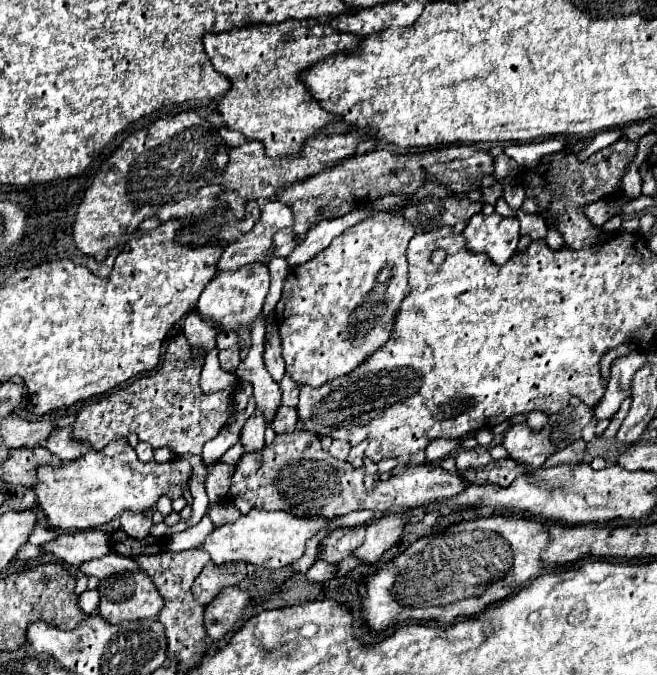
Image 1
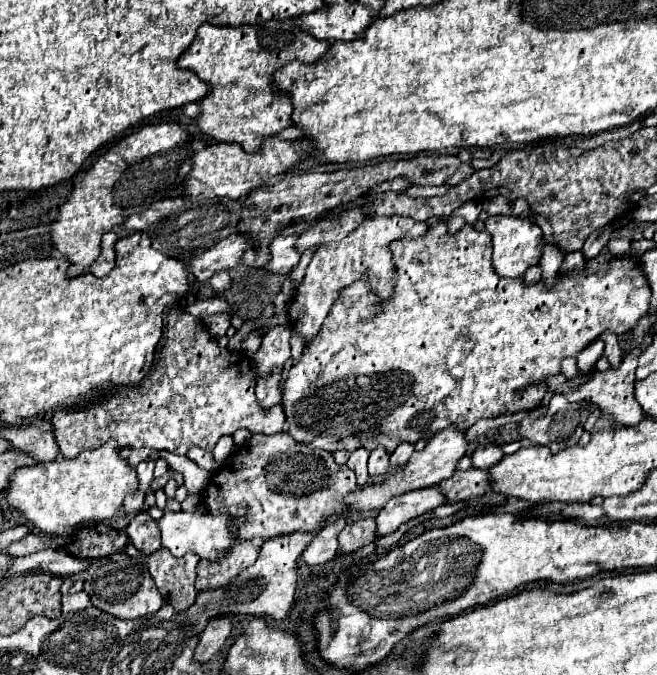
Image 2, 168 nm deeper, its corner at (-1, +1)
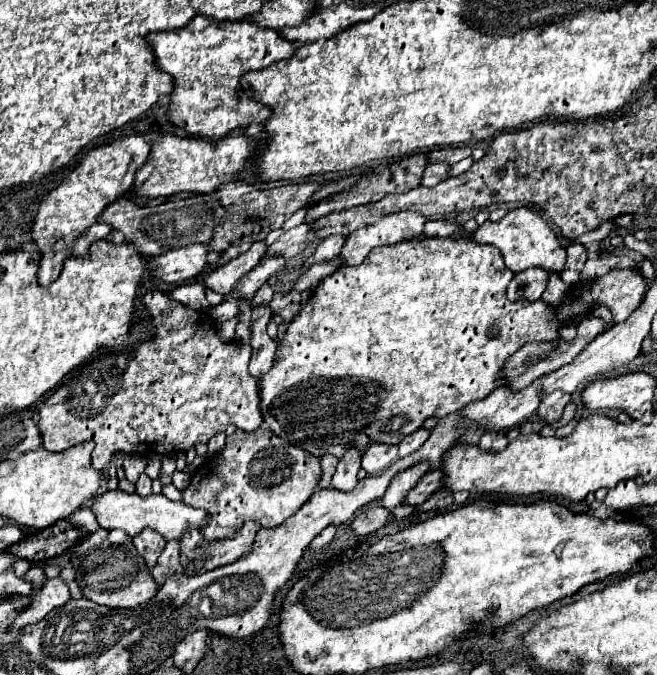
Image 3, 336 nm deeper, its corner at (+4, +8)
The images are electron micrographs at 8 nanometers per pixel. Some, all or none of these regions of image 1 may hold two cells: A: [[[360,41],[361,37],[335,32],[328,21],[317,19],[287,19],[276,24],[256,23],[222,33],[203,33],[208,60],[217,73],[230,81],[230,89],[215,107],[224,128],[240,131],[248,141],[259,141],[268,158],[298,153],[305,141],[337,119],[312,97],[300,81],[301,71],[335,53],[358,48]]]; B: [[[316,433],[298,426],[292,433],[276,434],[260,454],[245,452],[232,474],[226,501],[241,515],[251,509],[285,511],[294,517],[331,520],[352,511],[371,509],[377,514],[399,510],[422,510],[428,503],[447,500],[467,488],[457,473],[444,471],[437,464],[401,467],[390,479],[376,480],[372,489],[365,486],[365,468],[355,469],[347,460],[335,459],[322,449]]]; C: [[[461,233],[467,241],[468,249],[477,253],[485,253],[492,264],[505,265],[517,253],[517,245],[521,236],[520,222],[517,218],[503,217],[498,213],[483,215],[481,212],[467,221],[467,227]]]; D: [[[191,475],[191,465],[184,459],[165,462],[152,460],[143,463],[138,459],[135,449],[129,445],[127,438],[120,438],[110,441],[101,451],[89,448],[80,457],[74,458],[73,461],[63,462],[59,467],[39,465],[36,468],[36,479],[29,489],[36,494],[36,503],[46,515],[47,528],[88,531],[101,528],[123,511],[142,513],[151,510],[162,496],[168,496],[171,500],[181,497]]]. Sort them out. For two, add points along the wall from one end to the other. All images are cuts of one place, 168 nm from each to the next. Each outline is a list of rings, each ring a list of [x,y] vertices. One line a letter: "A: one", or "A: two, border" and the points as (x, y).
A: one
B: one
C: one
D: one

